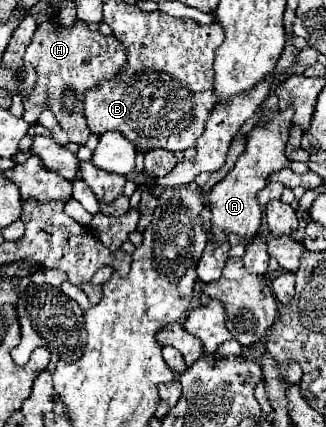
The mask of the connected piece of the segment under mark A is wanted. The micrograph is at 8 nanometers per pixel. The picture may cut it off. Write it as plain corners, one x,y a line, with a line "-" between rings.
288,106
284,110
276,110
274,118
270,122
256,124
252,128
250,136
246,138
246,150
238,156
234,168
208,194
210,210
212,210
214,240
228,240
226,232
240,234
242,240
250,240
258,232
262,210
256,200
256,194
266,186
270,174
274,174
282,168
290,168
290,158
286,158
284,146
286,146
290,126
292,126
292,114
294,114
294,108

